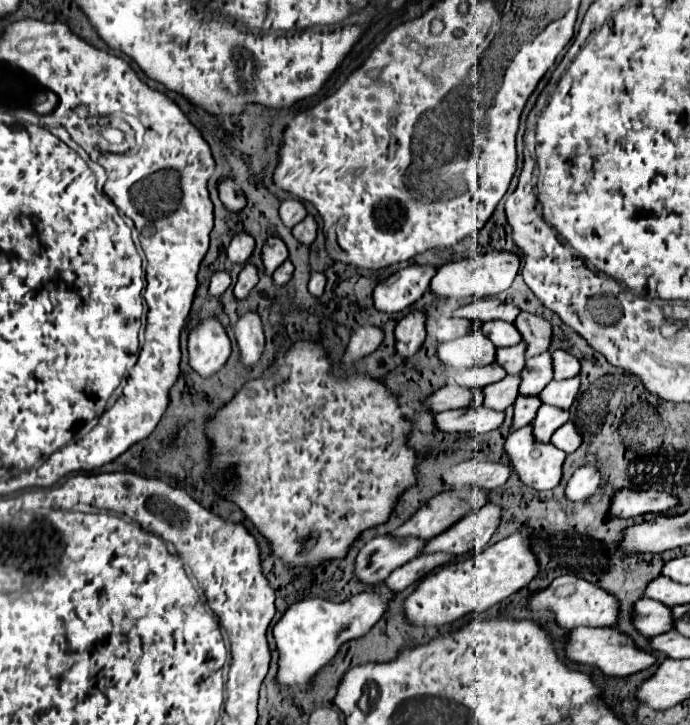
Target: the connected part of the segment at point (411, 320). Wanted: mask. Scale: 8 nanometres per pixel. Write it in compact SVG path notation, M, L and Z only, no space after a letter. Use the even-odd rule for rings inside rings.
M412 310L396 324L396 350L400 356L408 358L418 352L426 338L426 312Z

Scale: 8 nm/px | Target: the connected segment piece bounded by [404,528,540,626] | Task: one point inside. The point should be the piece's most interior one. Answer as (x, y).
(457, 589)

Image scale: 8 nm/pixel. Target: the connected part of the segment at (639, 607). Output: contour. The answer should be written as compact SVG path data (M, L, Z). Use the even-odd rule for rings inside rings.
M642 598L634 606L634 626L648 638L674 630L672 610L658 600Z

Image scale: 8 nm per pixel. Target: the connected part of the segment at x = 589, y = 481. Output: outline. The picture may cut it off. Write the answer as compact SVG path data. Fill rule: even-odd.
M596 466L578 468L574 472L574 476L570 478L570 482L568 482L566 498L574 500L574 502L586 500L586 498L590 498L596 492L598 484L600 484L600 472L598 472Z

